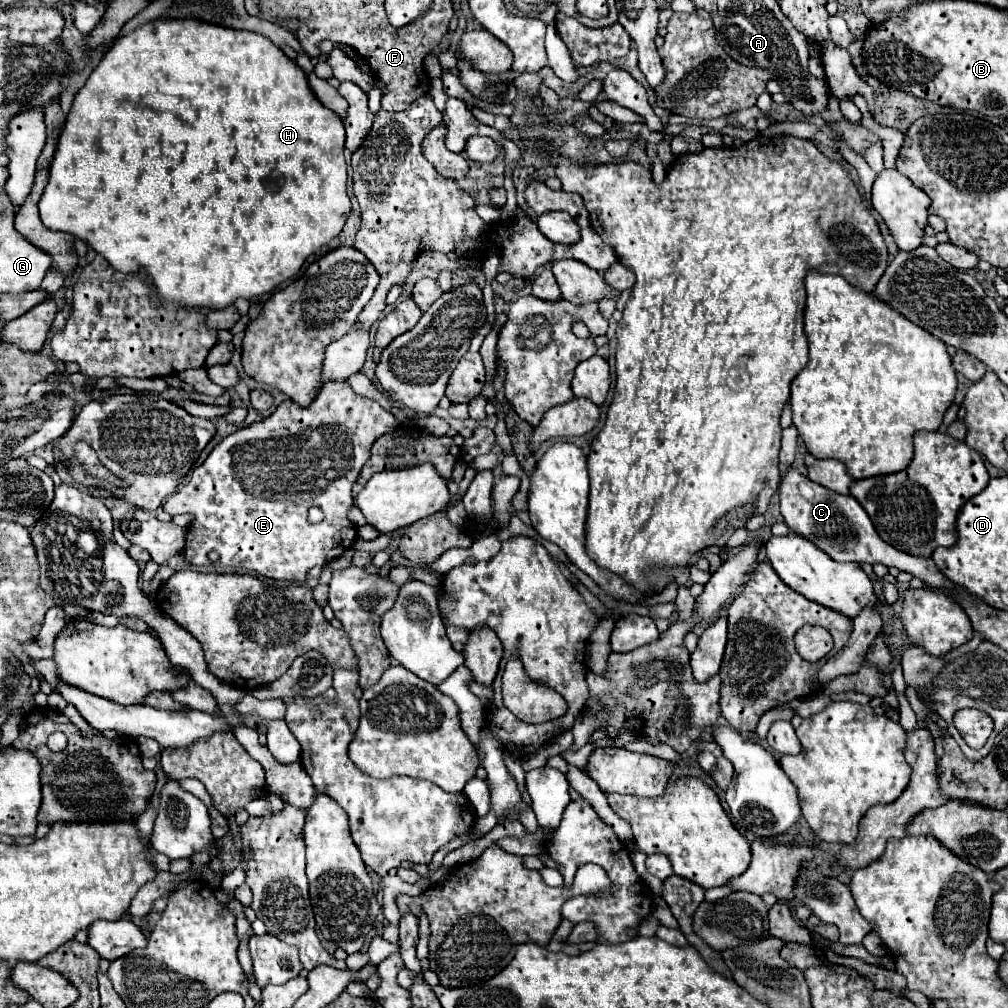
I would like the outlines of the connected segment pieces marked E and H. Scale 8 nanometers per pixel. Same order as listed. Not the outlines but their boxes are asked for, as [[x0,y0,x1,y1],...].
[[164,382,396,580],[38,18,352,310]]

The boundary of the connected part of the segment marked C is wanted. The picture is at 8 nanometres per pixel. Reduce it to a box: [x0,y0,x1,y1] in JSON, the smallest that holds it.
[778,464,952,586]

